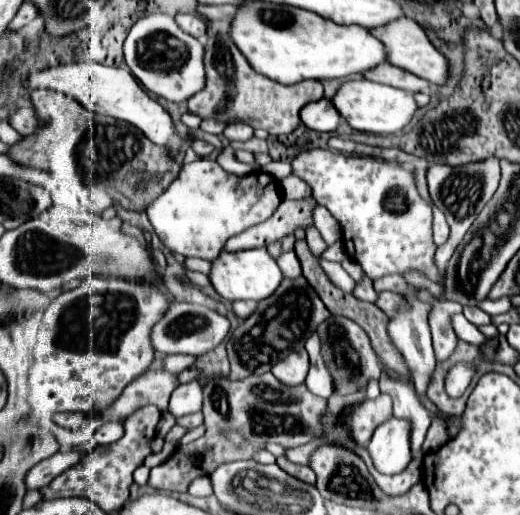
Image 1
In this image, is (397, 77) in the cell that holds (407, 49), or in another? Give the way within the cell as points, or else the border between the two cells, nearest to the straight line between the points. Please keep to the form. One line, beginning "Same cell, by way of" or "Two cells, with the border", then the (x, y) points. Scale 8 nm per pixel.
Two cells, with the border (386, 62), (396, 65), (400, 69), (408, 70), (410, 73), (429, 81), (433, 87)

